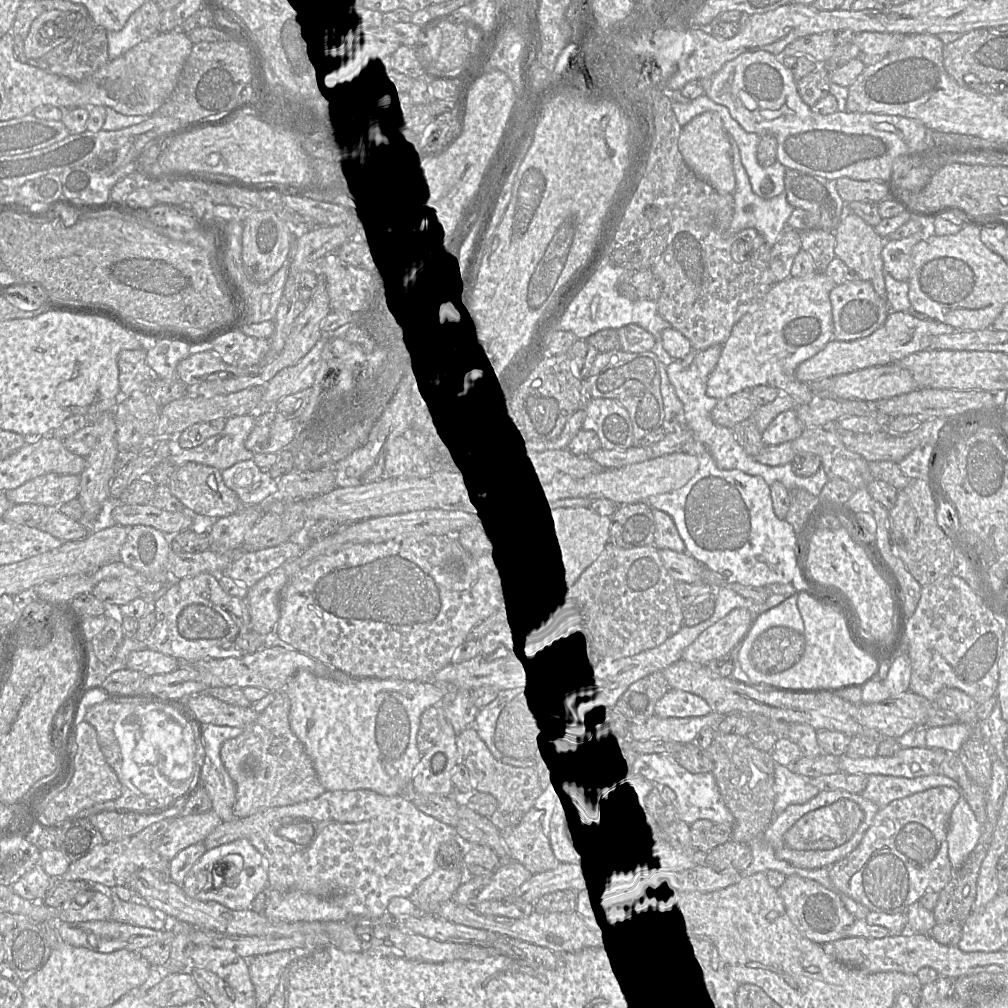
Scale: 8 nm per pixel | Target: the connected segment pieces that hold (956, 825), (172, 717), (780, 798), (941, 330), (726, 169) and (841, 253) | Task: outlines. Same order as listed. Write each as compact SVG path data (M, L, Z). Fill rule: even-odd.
M962 796L952 810L948 823L948 857L952 869L959 869L981 842L982 825Z
M138 696L109 698L88 709L85 722L93 726L99 745L122 784L121 795L79 811L74 818L127 810L158 814L172 805L182 805L193 788L201 747L196 728L175 709L142 703Z
M775 763L774 817L784 811L787 806L803 804L818 794L819 790L815 786L811 785L808 779L809 778L804 778L795 774L788 767Z
M890 311L885 322L870 335L850 340L831 339L823 349L795 369L795 377L803 383L848 374L864 368L894 363L915 352L928 349L928 338L955 333L956 328L933 319L918 319L908 312Z
M704 112L681 127L678 149L687 166L701 179L721 193L732 194L736 179L732 164L730 135L716 112Z
M850 212L844 214L835 229L835 256L853 269L861 280L870 282L876 293L884 300L887 300L883 259L881 256L885 241L883 237L876 233L874 227L867 224L858 215Z

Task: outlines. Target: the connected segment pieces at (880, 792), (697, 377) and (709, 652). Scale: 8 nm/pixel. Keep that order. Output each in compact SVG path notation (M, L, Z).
M873 774L867 777L866 787L860 794L881 809L894 800L940 786L960 791L959 785L954 780L940 774L917 778Z
M713 345L696 353L695 358L687 369L677 360L666 367L668 378L674 387L675 393L683 404L686 427L704 444L713 457L717 467L721 470L737 469L752 476L762 477L770 486L776 481L781 482L788 490L802 488L814 496L820 495L829 478L823 466L812 476L800 477L794 473L793 463L781 466L761 464L749 456L738 443L732 429L715 424L711 419L711 412L718 403L715 398L706 395L707 380L714 370L721 353L721 345Z
M735 608L705 629L682 654L688 662L706 665L711 660L729 655L738 639L752 624L752 610Z

